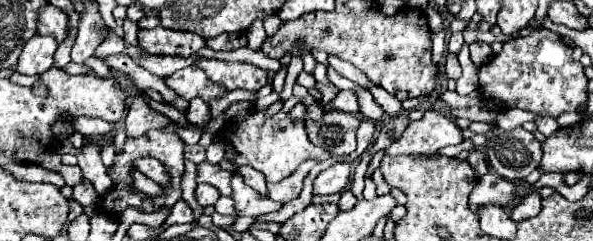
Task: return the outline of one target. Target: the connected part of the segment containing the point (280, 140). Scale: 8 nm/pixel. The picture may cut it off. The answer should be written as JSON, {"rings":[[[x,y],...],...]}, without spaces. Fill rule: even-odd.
{"rings":[[[263,111],[251,113],[247,119],[239,121],[238,130],[237,125],[233,127],[233,131],[229,135],[229,143],[233,145],[235,151],[241,153],[249,161],[251,167],[259,169],[265,175],[267,183],[279,183],[281,179],[289,177],[297,169],[297,165],[301,161],[305,161],[305,159],[316,159],[318,162],[321,162],[332,156],[323,147],[311,145],[309,137],[307,137],[307,131],[305,131],[303,119],[293,121],[283,111],[279,111],[277,117],[271,117],[271,119],[267,119],[263,115]]]}

